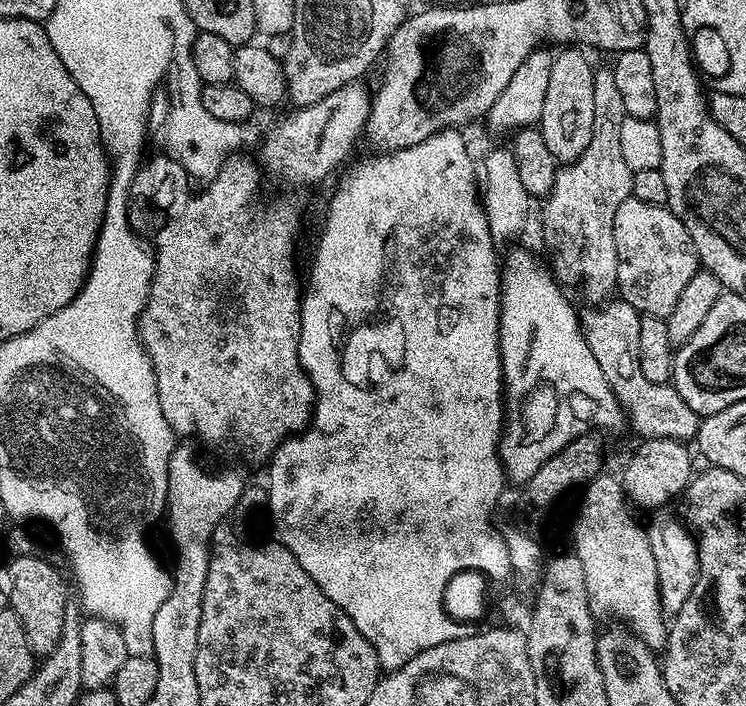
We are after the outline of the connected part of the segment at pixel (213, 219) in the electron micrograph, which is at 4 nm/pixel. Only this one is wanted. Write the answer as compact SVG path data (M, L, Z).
M243 154L231 157L211 182L197 196L184 200L176 213L164 224L156 236L152 285L146 306L138 318L140 341L154 366L158 402L162 402L162 414L173 433L180 438L196 436L200 440L229 440L237 444L252 460L267 461L276 447L309 427L316 411L316 391L300 361L300 306L302 280L296 273L296 243L300 240L300 208L292 200L272 200L268 205L260 201L260 176L262 168L255 159Z

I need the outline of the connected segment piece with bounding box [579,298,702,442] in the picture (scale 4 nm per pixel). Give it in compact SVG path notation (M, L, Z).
M619 298L609 299L599 306L588 306L579 313L580 330L584 333L590 346L590 354L594 354L598 366L602 366L602 374L606 374L606 382L610 382L610 390L618 398L624 410L627 423L632 424L640 438L674 438L685 442L691 441L700 429L701 416L686 402L682 402L682 394L671 383L659 384L650 382L646 374L642 374L640 361L640 318L634 306Z

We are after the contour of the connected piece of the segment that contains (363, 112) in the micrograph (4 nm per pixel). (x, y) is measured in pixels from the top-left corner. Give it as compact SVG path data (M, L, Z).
M357 82L342 86L317 104L296 108L285 120L281 119L259 145L258 160L263 171L280 184L316 184L326 179L347 158L356 138L364 131L372 97L362 85Z

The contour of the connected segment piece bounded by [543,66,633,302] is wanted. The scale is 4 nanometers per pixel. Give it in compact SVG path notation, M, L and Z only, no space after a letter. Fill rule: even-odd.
M597 67L594 71L594 106L600 121L592 133L590 146L582 150L577 160L557 171L554 186L543 201L544 244L548 247L547 259L557 281L580 280L580 288L588 302L604 302L617 291L614 214L632 195L633 174L622 155L620 122L626 113L611 67Z

